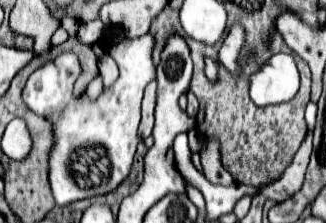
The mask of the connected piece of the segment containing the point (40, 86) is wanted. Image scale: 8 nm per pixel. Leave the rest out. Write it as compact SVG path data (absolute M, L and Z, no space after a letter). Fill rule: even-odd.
M143 34L141 38L124 39L111 47L109 54L119 67L119 78L109 88L103 88L97 100L89 100L87 94L75 96L73 84L82 69L73 54L61 54L45 62L29 76L23 88L23 102L31 112L43 116L53 126L53 146L49 150L49 184L57 206L107 194L127 178L135 148L139 144L137 126L141 118L143 90L155 78L151 46L151 34Z

